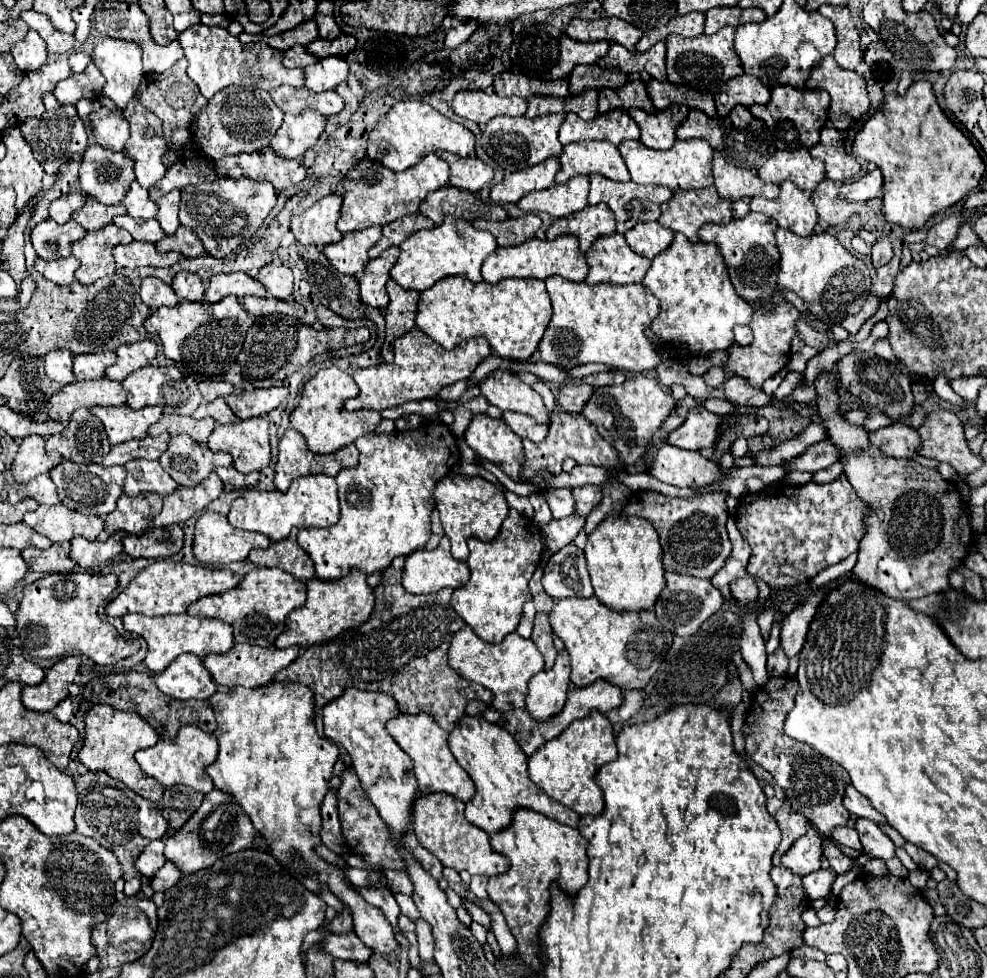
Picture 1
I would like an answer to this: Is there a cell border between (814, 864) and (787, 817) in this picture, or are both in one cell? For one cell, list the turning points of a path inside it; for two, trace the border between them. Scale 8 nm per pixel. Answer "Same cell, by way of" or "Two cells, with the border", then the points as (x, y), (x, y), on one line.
Two cells, with the border (781, 865), (782, 856), (784, 856), (784, 854), (792, 847), (792, 844), (796, 843), (796, 840), (799, 840), (811, 828)

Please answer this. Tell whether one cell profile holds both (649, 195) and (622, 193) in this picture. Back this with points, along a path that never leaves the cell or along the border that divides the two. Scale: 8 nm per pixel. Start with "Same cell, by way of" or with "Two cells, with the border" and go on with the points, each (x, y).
Same cell, by way of (635, 191)

